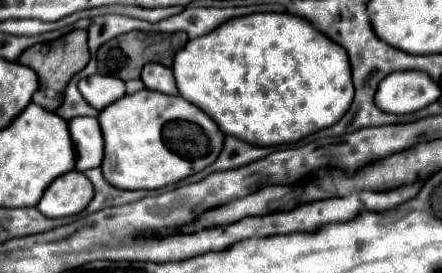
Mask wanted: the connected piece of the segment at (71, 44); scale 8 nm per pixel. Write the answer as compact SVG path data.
M74 29L70 33L66 33L64 37L50 41L50 43L38 43L28 47L18 61L30 69L36 71L40 87L34 93L32 101L38 103L40 107L48 109L48 111L56 111L64 99L64 87L68 85L68 81L86 67L86 63L90 61L90 53L88 53L88 33L84 29Z

